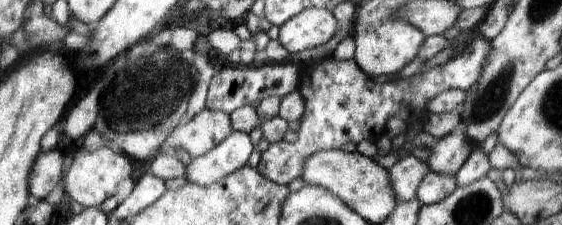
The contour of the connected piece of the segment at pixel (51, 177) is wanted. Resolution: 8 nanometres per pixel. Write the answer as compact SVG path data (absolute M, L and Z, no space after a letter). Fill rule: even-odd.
M41 151L41 159L37 159L37 171L33 171L33 197L45 201L45 197L57 187L63 179L63 155L55 151Z

